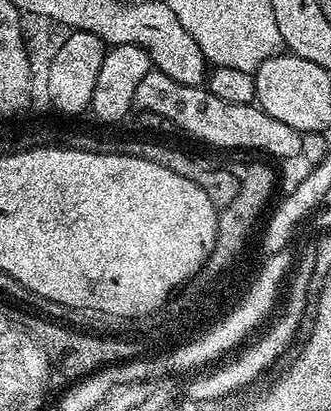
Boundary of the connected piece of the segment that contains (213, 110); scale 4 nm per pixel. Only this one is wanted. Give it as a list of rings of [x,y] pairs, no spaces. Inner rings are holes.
[[[150,69],[147,77],[139,81],[133,106],[138,112],[150,111],[151,114],[174,123],[191,138],[198,139],[201,143],[210,143],[213,147],[242,147],[245,151],[262,151],[275,161],[301,154],[302,132],[291,129],[291,125],[275,121],[275,117],[253,103],[231,105],[231,101],[219,101],[219,97],[211,97],[204,86],[179,85],[179,81],[171,81],[167,73],[156,69]]]

